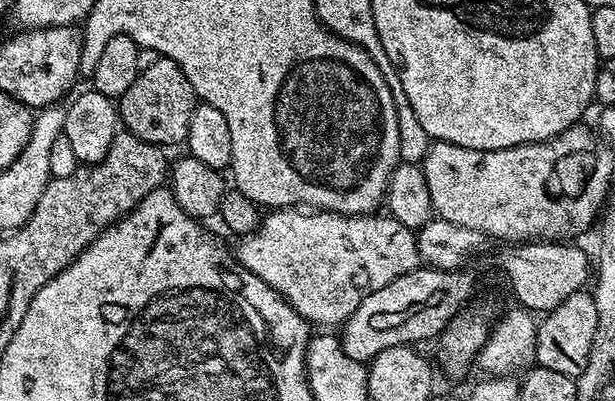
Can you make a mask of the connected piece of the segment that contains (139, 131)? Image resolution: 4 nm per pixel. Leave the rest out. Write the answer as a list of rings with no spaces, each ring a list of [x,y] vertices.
[[[157,56],[142,67],[141,73],[131,82],[127,94],[119,98],[119,120],[131,134],[162,146],[185,144],[187,130],[191,126],[191,114],[198,106],[197,95],[187,82],[187,74],[171,58]]]

